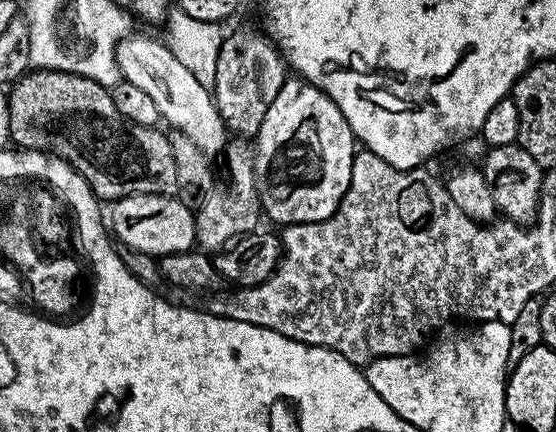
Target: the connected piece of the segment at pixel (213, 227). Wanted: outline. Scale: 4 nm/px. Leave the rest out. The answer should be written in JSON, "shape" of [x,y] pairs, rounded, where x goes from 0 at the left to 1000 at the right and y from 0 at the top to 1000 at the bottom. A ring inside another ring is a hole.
{"shape":[[[426,317],[406,338],[401,368],[412,375],[414,433],[399,431],[351,488],[354,519],[353,569],[371,586],[388,586],[410,572],[421,553],[464,532],[469,486],[469,451],[462,442],[462,373],[459,340],[446,319]]]}

